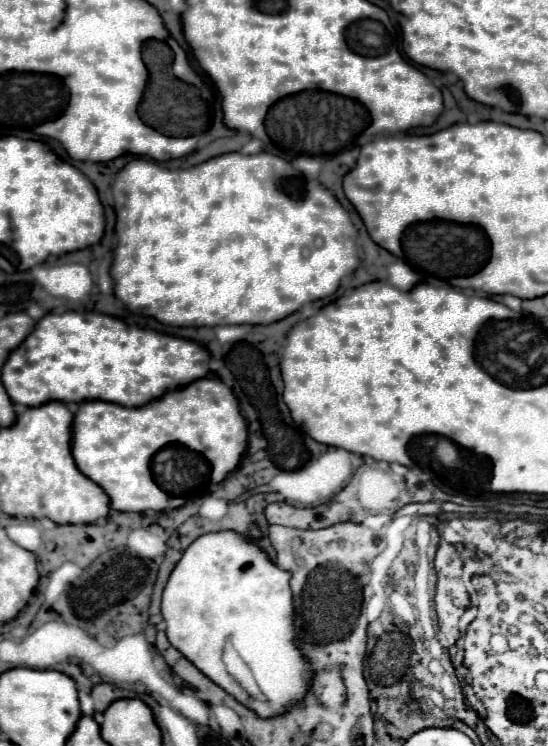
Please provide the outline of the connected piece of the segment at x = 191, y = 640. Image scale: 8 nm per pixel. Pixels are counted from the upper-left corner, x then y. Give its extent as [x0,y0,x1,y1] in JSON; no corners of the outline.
[162,531,312,717]

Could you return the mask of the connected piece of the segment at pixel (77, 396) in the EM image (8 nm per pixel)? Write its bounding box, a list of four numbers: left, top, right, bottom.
[2,311,210,407]

